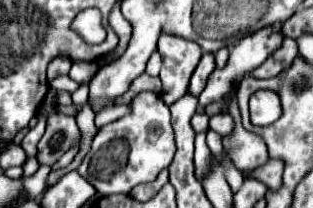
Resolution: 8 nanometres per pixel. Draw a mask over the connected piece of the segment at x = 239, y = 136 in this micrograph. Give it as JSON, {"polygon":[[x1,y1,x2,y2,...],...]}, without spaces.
{"polygon":[[233,95,229,101,229,113,235,121,235,127,227,137,223,137,223,149,225,153,229,153,233,165,241,171,251,171,267,163,269,155,267,155,265,141,241,125,241,111,237,105,237,95]]}

